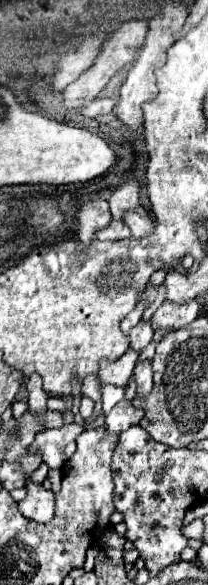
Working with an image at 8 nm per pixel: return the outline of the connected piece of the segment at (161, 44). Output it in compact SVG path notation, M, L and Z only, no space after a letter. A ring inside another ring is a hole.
M150 37L148 43L142 47L138 59L134 61L134 67L128 71L128 79L120 89L114 115L134 131L142 131L144 101L156 97L158 93L154 71L166 63L166 49L170 43L170 37Z

